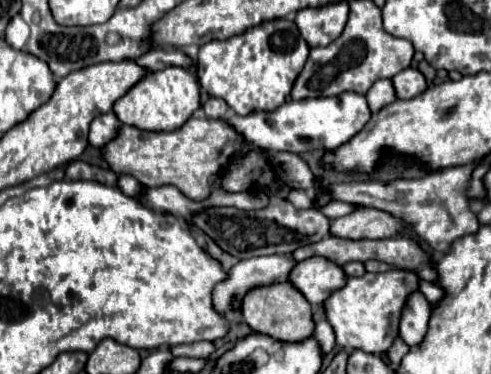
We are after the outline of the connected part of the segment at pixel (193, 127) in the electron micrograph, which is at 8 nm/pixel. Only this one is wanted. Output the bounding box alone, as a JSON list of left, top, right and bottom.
[103,117,243,201]

